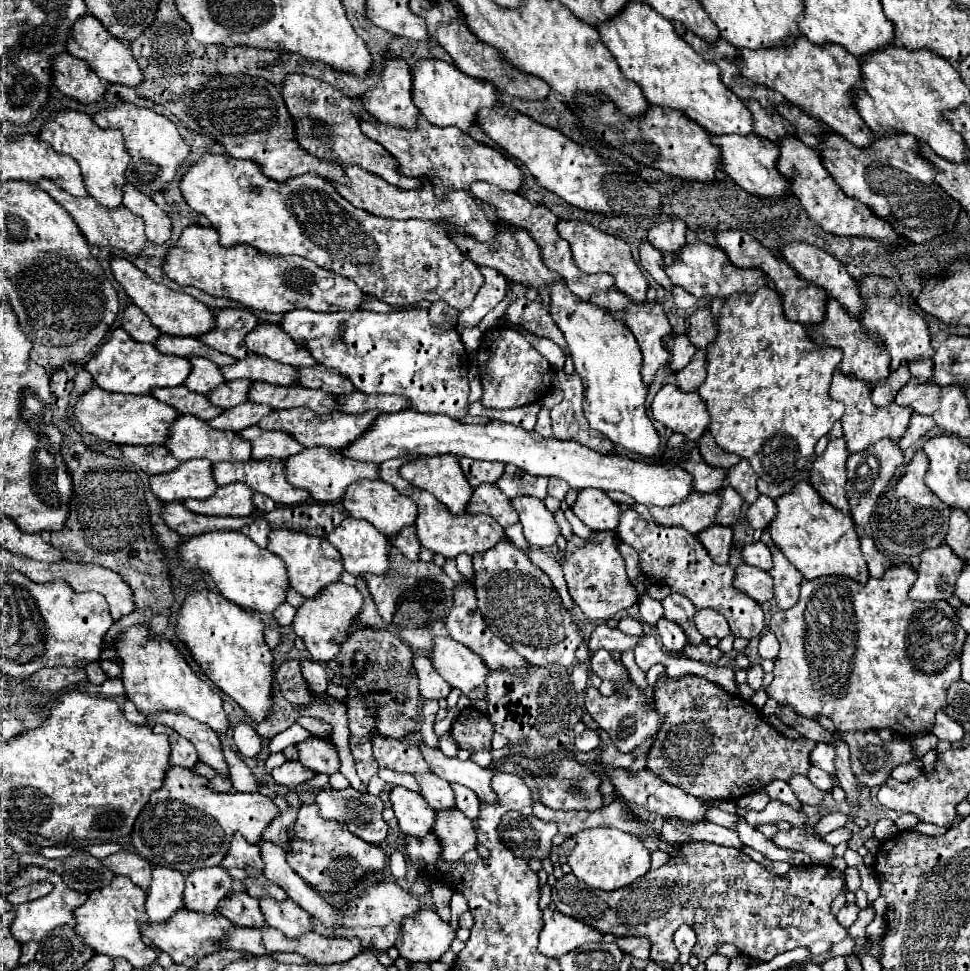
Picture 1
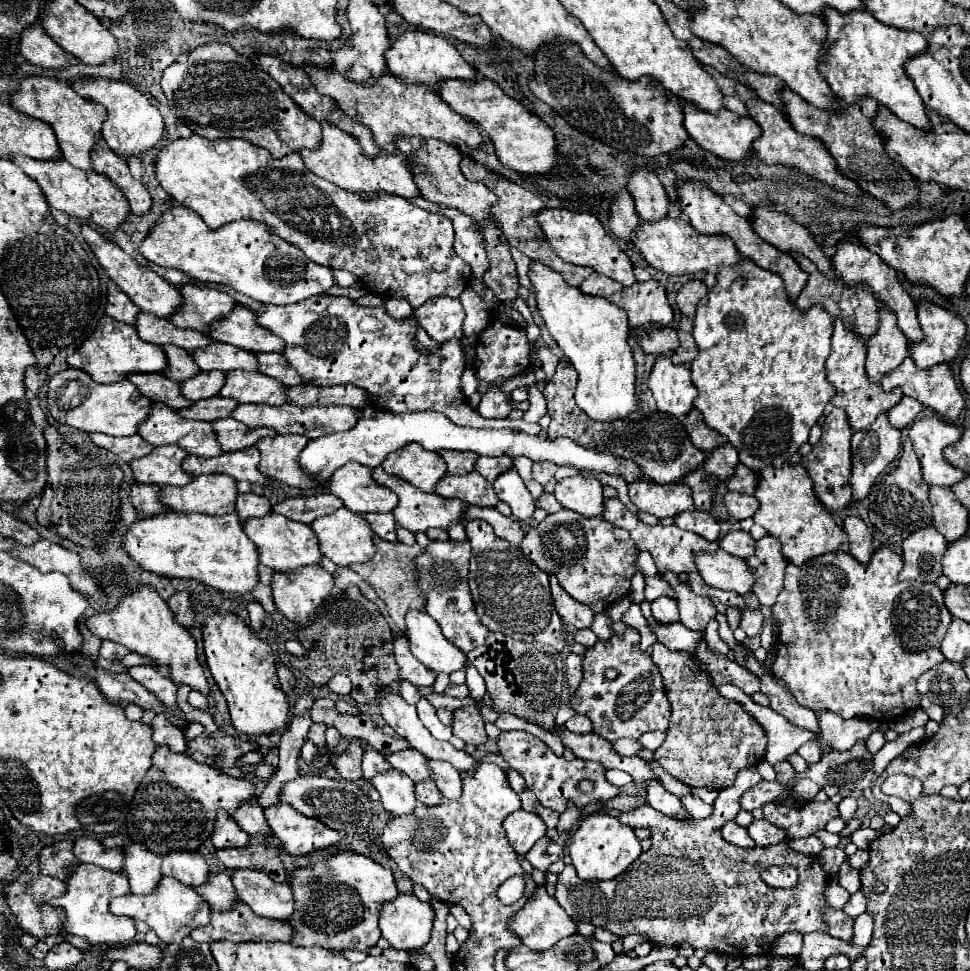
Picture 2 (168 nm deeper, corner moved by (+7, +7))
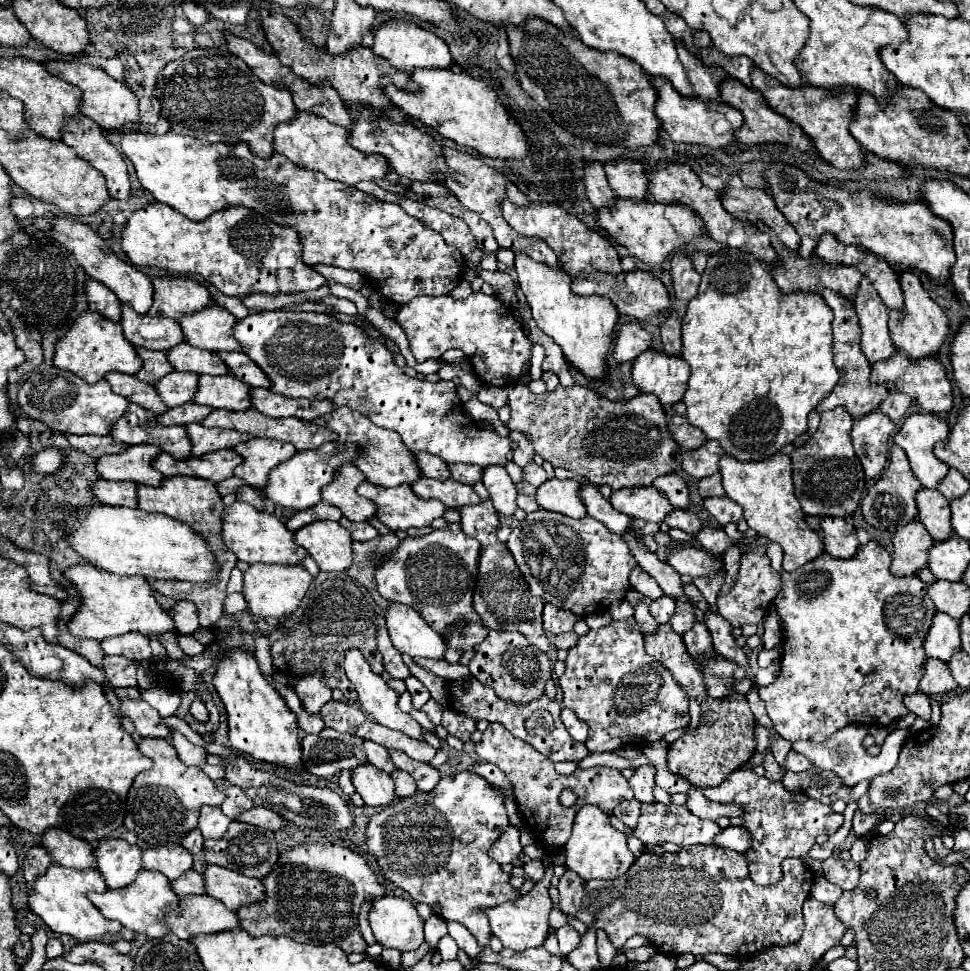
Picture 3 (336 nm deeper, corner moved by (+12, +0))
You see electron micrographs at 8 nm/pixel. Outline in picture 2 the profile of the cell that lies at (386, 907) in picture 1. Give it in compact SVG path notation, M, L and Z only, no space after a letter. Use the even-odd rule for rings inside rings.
M341 852L329 860L295 868L289 876L295 910L285 922L293 928L295 946L323 946L331 950L361 950L375 946L381 938L377 920L381 906L397 898L393 874L363 854Z

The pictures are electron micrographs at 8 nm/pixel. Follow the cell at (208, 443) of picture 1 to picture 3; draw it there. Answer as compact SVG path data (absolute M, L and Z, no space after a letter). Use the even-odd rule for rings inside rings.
M134 403L128 405L124 419L118 419L116 427L112 427L110 437L128 445L150 443L176 459L192 457L192 441L184 427L164 427L156 421L156 415L144 411L144 407L136 407Z

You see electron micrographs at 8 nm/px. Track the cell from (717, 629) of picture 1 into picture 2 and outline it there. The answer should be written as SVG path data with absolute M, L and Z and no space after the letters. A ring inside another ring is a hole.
M663 572L661 576L675 590L675 600L679 604L679 622L685 628L689 628L689 630L703 632L705 626L707 626L707 622L711 618L715 618L715 614L717 614L713 602L709 598L705 598L705 596L695 594L689 588L689 584L679 578L679 574L675 574L675 572Z

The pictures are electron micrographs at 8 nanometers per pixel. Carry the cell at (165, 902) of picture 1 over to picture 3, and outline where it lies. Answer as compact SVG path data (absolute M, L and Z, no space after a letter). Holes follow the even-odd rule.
M102 839L96 845L96 863L110 889L122 889L134 883L142 869L142 849L122 839Z

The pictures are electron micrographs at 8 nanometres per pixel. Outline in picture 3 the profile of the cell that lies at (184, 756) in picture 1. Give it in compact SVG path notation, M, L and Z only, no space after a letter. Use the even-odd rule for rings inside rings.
M142 699L122 701L120 703L120 715L126 715L134 721L136 733L140 737L152 737L152 739L154 737L156 739L168 739L170 737L170 729L166 727L160 713Z

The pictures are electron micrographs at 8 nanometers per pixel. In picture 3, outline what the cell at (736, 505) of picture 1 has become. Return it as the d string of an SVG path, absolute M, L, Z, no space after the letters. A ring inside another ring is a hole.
M676 473L664 475L664 477L654 481L654 487L658 487L662 493L666 493L666 497L670 499L670 503L676 509L686 509L690 505L690 501L688 501L688 483L680 475L676 475Z

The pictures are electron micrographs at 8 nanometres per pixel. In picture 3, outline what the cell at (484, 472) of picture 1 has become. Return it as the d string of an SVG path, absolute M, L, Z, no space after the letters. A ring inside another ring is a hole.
M424 451L422 453L416 453L416 461L418 461L420 469L422 469L422 475L426 475L430 479L446 481L450 477L448 475L448 467L450 465L446 465L444 459L440 459L440 457L432 455L432 453L424 453Z

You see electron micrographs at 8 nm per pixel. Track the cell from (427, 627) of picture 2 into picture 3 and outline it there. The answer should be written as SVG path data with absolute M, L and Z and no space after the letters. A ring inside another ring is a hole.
M392 603L386 611L386 627L394 647L412 659L442 659L446 653L444 639L408 605Z

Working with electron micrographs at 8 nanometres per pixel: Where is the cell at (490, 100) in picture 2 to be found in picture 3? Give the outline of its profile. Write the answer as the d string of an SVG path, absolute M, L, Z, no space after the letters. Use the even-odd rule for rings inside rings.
M416 69L412 81L420 87L416 93L406 93L396 87L386 87L392 103L408 117L420 119L428 127L436 129L442 137L452 139L458 145L468 145L480 155L490 159L524 159L528 155L528 141L520 125L500 105L498 95L486 83L470 77L468 73L444 71L444 69Z

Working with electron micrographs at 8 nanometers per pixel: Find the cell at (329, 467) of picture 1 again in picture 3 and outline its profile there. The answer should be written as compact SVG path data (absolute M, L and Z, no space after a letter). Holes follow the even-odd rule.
M260 437L238 443L234 451L244 457L244 463L236 467L234 475L256 489L264 489L268 485L270 471L292 457L296 453L296 447L292 447L292 443L280 443Z

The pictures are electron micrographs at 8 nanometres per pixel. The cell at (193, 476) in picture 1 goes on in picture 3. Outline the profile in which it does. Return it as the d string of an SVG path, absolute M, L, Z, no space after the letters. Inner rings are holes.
M132 445L128 451L118 455L104 455L98 459L98 471L104 479L112 481L134 481L138 485L160 487L164 475L152 469L156 455L160 455L160 447L152 445Z

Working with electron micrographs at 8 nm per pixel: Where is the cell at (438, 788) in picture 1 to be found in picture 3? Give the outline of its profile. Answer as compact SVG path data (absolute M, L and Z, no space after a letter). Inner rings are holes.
M364 741L364 749L366 749L368 763L372 763L378 769L386 771L388 775L392 775L392 771L396 771L396 765L392 763L392 759L388 759L388 749L386 747L382 747L374 741Z

